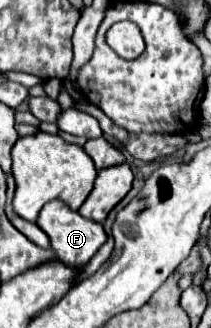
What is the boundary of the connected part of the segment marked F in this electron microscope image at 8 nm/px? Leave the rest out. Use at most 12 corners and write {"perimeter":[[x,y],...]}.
{"perimeter":[[61,200],[37,226],[63,264],[79,268],[107,242],[101,224]]}

